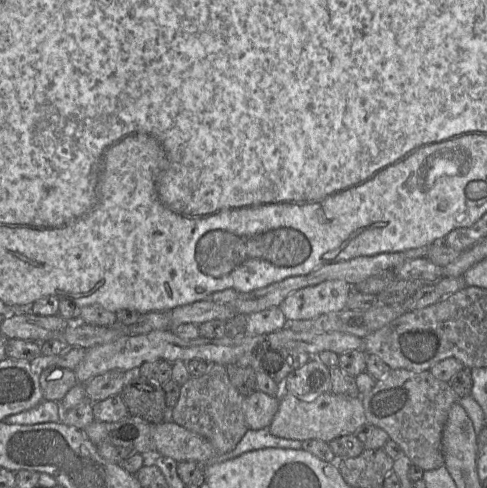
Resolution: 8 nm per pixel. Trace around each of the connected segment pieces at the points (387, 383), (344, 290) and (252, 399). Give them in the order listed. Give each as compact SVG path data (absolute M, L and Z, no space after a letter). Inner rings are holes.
M394 369L376 380L372 390L362 394L360 399L367 423L385 430L414 465L423 471L445 466L442 451L443 428L452 404L458 403L459 399L449 382L438 380L429 371L415 373Z
M328 280L288 295L278 307L288 321L309 320L346 309L353 286L342 280Z
M254 391L245 397L243 411L251 430L268 428L279 408L279 397Z

